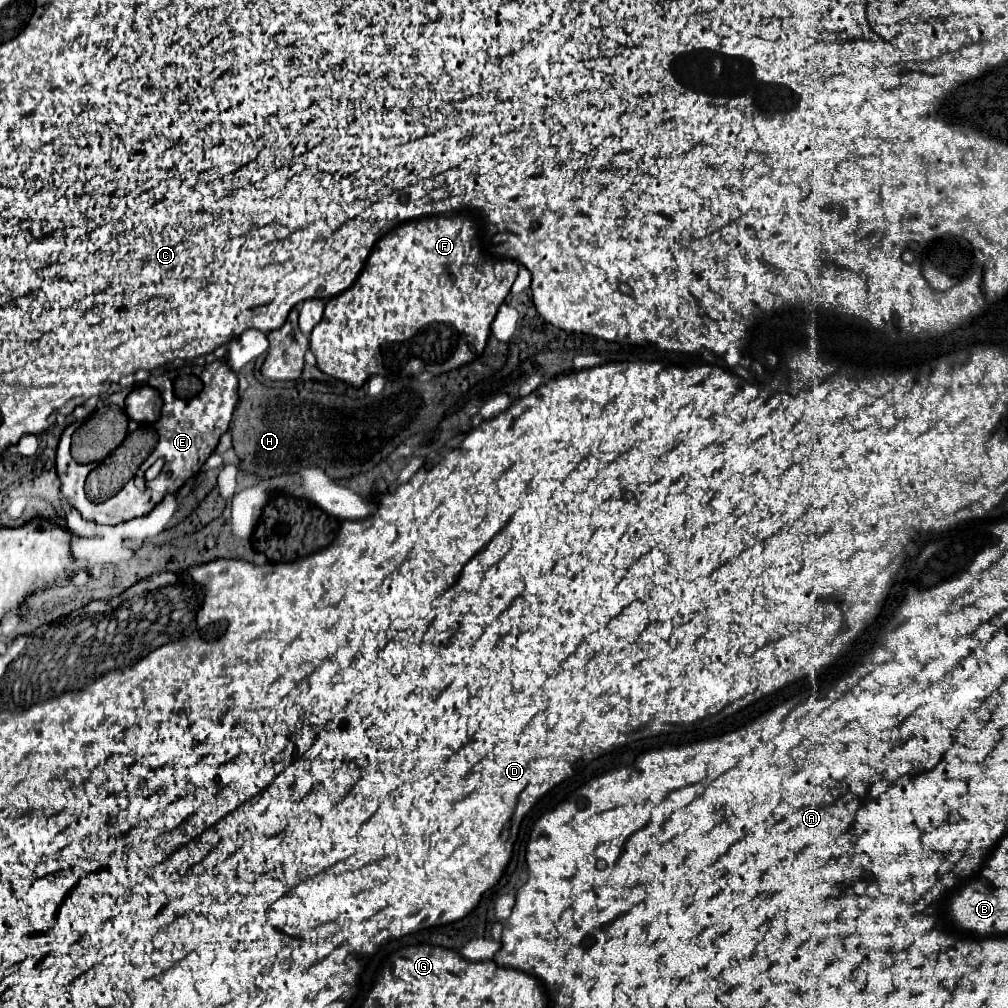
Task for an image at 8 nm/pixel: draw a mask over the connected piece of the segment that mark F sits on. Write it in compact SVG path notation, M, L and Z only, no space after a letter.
M450 214L404 222L374 244L356 282L328 300L322 322L310 334L310 350L324 374L354 388L376 374L396 380L420 372L438 376L456 370L482 354L492 320L516 276L516 262L488 258L480 250L480 222L474 216Z

